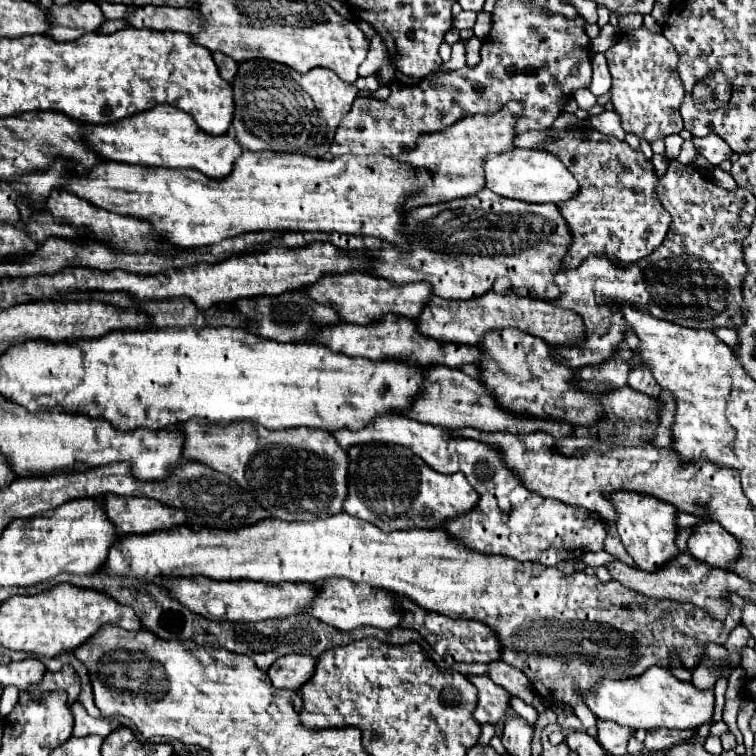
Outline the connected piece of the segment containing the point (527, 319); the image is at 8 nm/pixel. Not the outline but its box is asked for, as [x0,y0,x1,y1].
[415,288,583,346]

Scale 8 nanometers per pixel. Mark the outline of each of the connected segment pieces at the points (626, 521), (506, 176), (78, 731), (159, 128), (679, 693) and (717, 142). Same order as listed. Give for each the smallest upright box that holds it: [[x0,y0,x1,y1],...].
[[607,490,679,570],[483,150,579,202],[73,702,113,736],[83,104,243,178],[585,666,713,730],[693,134,731,166]]

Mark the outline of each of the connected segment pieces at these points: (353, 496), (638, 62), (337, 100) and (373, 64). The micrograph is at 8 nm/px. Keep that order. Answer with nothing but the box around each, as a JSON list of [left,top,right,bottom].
[[343,444,479,532],[605,28,683,142],[233,62,357,156],[359,33,389,77]]

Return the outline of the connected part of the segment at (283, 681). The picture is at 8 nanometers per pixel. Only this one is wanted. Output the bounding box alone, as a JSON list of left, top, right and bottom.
[269,656,315,690]

